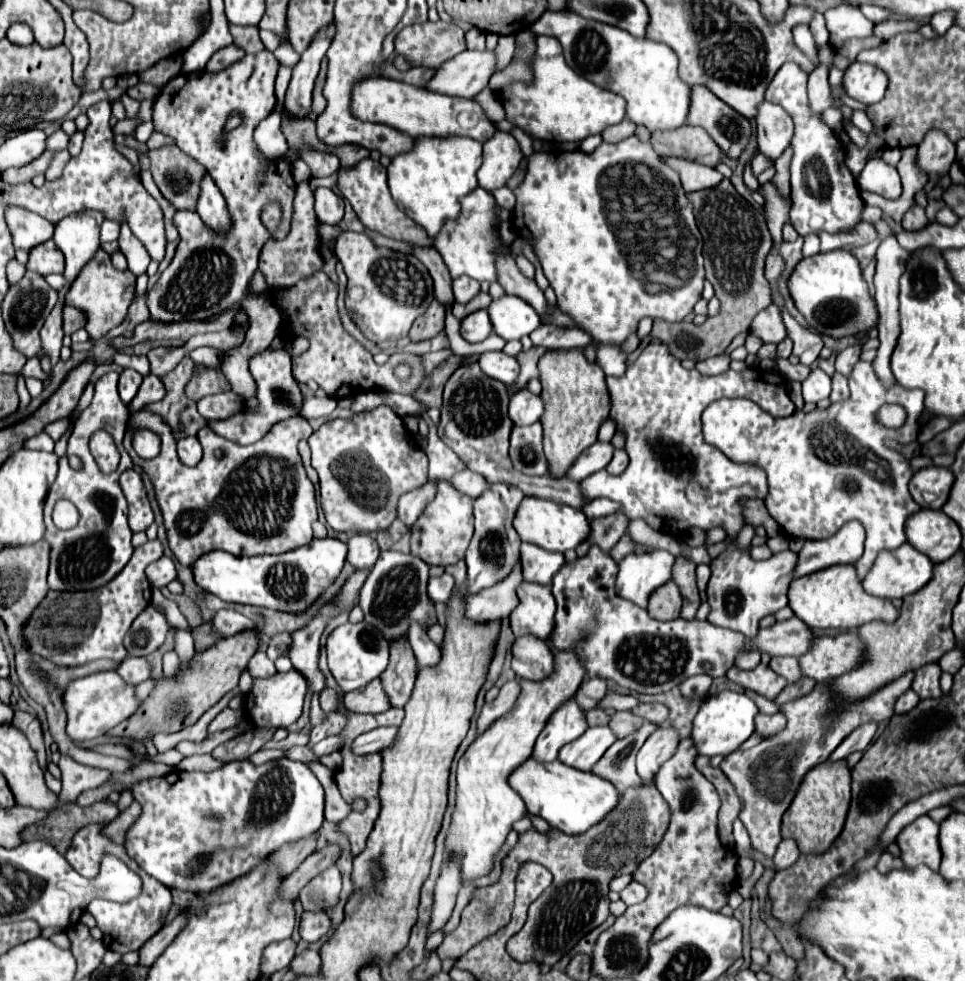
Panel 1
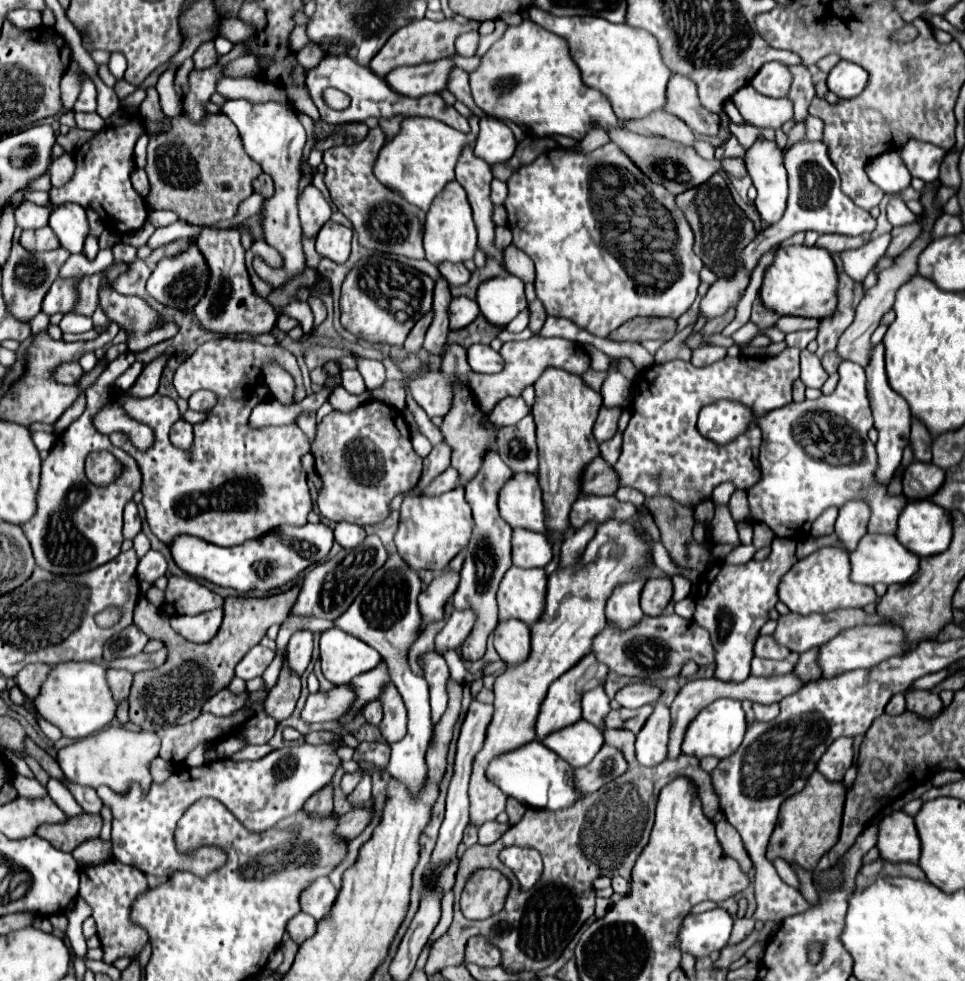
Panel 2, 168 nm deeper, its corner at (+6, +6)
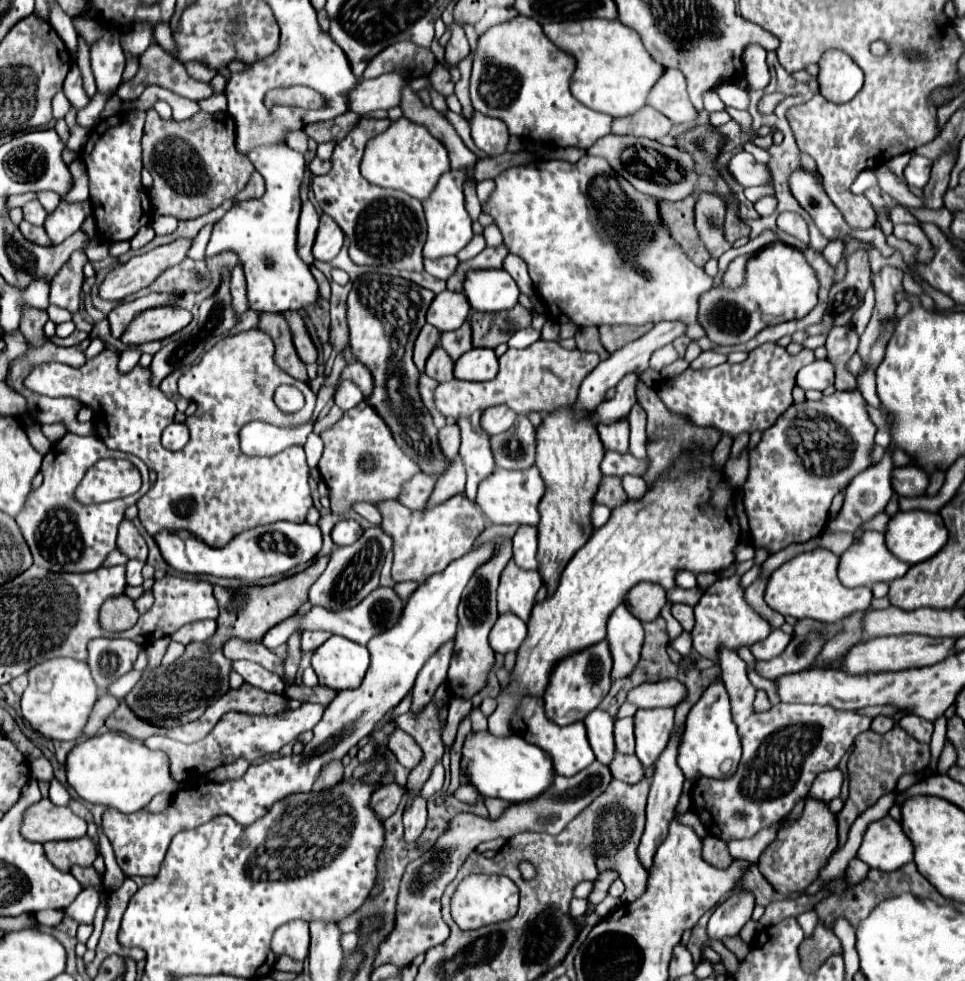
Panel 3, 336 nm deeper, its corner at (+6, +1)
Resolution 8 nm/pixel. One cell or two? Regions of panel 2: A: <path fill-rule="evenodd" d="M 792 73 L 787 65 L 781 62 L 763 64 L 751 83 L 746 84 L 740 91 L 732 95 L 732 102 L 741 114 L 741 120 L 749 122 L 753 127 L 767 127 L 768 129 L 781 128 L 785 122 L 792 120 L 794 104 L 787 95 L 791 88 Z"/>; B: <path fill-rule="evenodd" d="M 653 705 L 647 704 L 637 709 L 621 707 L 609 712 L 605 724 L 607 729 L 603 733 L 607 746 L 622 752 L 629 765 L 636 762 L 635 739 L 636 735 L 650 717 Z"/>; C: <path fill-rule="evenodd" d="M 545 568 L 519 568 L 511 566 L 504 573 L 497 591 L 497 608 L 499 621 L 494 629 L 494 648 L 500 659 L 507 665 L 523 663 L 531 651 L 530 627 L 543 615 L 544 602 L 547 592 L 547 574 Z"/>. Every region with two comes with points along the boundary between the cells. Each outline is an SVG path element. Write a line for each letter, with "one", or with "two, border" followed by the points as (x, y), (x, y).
A: two, border (751, 83), (758, 92), (764, 95), (786, 97)
B: two, border (607, 729), (623, 728), (635, 735)
C: two, border (500, 622), (510, 618), (517, 618), (529, 627)

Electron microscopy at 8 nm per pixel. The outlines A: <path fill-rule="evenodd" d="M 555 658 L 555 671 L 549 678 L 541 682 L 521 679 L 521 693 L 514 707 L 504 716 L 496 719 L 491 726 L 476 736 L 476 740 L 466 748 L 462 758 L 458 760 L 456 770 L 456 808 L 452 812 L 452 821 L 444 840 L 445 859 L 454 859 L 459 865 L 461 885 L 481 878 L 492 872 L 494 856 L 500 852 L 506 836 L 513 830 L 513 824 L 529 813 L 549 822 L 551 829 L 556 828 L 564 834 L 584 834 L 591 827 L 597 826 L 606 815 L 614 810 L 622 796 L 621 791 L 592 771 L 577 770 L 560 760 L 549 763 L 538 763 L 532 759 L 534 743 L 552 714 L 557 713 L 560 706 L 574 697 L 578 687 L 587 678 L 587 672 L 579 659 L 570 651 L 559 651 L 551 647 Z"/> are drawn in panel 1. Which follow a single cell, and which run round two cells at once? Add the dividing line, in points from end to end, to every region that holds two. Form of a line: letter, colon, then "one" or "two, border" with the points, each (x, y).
A: two, border (531, 757), (507, 778), (507, 782), (519, 795), (527, 812)

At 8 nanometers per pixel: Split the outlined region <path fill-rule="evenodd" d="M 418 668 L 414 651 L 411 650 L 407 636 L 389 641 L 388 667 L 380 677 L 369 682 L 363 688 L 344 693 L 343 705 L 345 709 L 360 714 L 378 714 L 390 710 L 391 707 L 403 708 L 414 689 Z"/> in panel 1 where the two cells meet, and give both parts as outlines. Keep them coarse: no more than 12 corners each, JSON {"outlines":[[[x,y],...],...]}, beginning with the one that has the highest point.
{"outlines":[[[407,636],[389,641],[380,679],[391,707],[410,699],[418,668]],[[380,677],[343,694],[345,709],[360,714],[390,710]]]}

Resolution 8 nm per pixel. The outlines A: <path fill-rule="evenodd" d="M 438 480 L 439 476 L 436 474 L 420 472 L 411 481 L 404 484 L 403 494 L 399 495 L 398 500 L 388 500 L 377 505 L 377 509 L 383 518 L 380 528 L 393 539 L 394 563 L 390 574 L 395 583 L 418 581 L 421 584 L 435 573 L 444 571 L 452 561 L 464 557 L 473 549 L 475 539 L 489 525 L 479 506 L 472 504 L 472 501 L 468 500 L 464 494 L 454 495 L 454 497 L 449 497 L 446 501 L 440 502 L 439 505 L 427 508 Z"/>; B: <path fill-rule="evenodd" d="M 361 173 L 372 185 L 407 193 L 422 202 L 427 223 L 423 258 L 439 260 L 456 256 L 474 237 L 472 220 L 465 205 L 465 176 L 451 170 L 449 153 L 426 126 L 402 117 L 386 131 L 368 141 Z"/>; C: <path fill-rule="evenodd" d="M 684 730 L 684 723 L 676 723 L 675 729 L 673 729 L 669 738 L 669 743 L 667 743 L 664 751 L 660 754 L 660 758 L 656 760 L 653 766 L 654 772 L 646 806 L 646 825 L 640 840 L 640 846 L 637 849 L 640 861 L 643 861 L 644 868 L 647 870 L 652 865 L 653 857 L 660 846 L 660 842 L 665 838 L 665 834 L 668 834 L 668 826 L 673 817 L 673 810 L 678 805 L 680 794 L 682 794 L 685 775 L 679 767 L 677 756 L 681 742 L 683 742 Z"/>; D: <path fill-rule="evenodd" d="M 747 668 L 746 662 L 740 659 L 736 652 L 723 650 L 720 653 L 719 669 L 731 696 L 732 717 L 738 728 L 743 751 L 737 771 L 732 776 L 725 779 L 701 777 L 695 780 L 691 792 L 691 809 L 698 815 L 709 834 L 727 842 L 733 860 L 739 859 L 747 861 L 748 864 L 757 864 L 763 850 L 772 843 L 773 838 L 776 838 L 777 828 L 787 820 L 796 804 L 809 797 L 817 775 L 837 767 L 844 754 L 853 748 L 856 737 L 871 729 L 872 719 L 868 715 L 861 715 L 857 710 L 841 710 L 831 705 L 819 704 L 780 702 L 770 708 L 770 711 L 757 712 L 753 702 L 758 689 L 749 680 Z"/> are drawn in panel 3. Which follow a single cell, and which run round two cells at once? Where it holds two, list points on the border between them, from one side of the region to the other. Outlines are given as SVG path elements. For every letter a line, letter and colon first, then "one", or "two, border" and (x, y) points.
A: two, border (397, 500), (411, 509), (427, 508)
B: two, border (450, 170), (437, 180), (430, 195), (422, 202)
C: one
D: two, border (780, 824), (764, 827), (749, 838), (733, 839), (727, 842)

